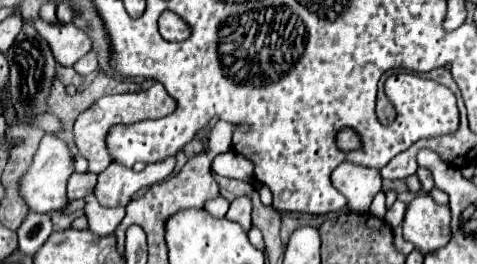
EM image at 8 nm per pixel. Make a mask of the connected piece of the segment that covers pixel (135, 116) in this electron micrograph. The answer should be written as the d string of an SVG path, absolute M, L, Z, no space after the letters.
M154 83L146 91L136 91L136 93L122 93L122 95L106 95L98 99L90 109L78 115L74 123L74 141L80 151L80 155L88 161L88 173L98 173L104 171L107 164L114 160L106 151L104 137L108 129L116 123L136 123L146 119L158 119L172 113L177 107L176 101L170 97L170 93L160 85Z

